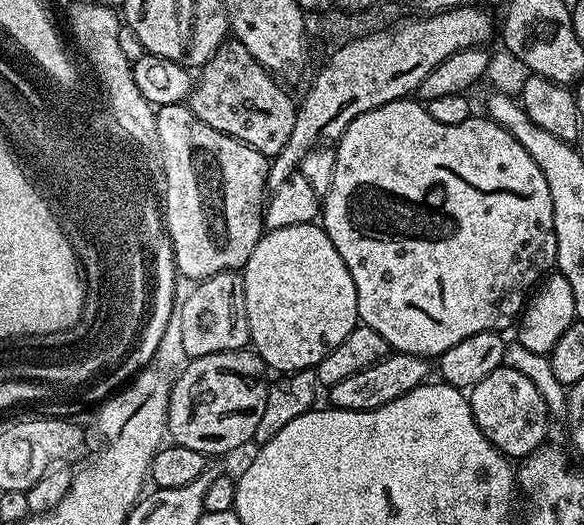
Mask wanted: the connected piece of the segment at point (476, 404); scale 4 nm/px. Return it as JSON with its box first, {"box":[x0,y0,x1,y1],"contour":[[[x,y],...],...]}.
{"box":[468,365,552,461],"contour":[[[505,365],[498,367],[484,381],[480,381],[475,387],[469,388],[468,398],[472,417],[476,425],[492,441],[496,450],[514,461],[521,461],[530,455],[535,449],[547,442],[546,430],[550,427],[552,416],[547,408],[544,397],[516,369]]]}

